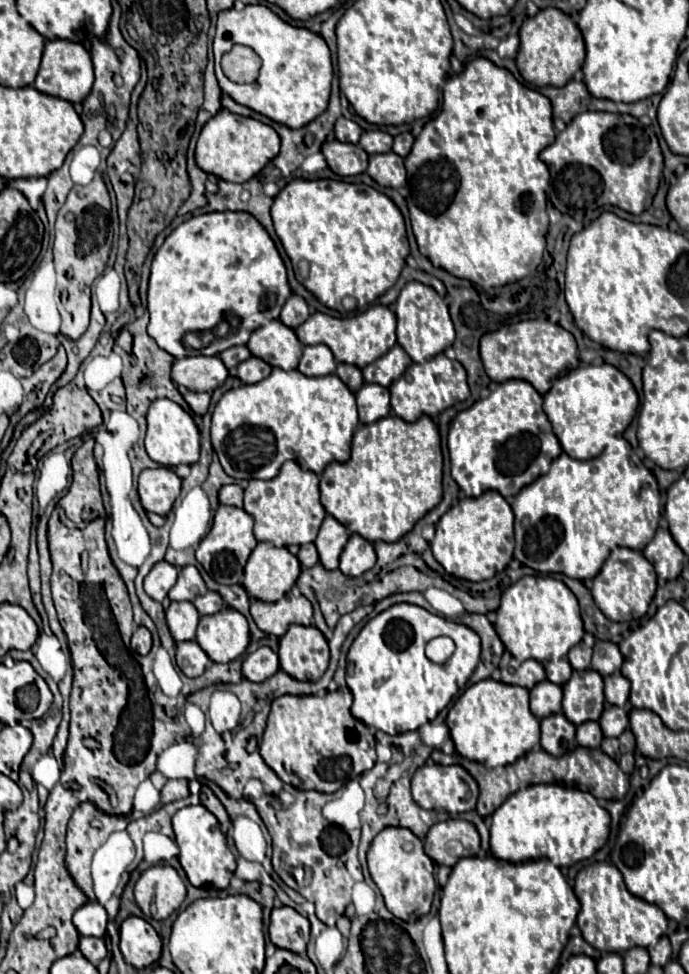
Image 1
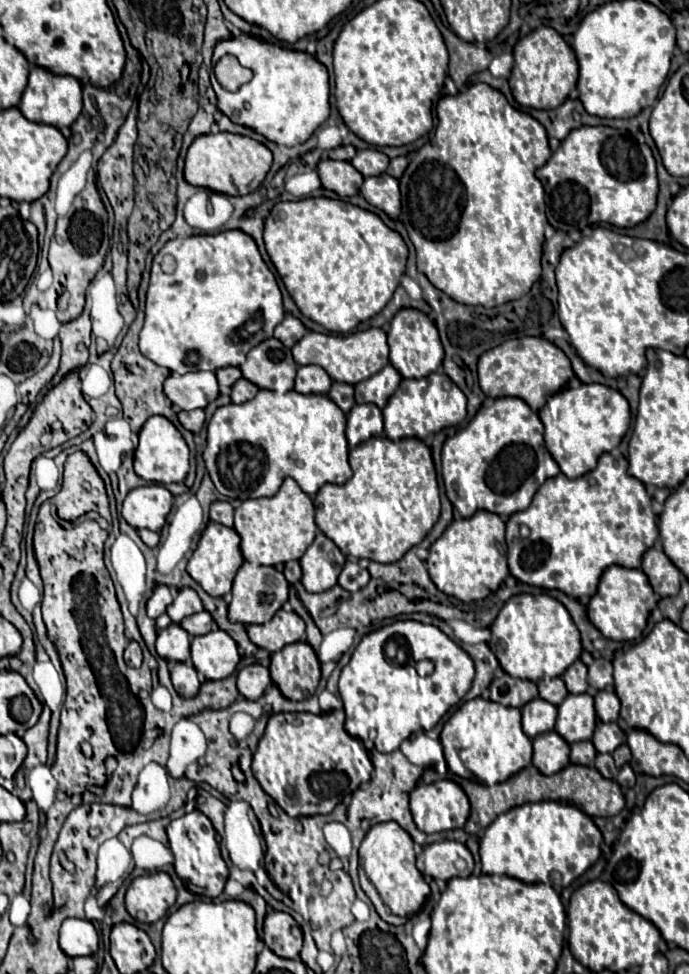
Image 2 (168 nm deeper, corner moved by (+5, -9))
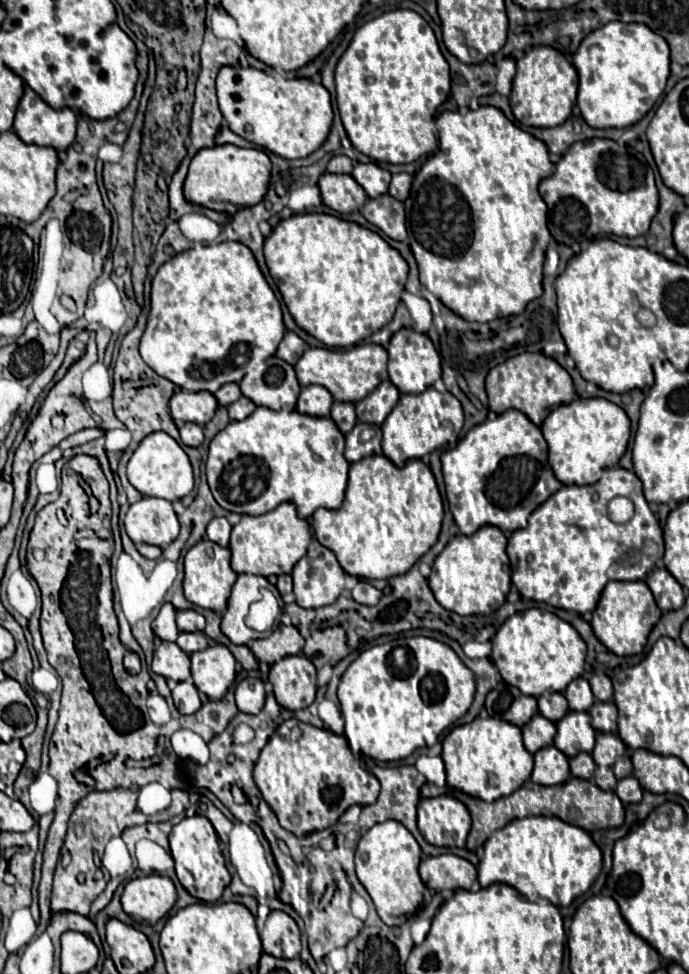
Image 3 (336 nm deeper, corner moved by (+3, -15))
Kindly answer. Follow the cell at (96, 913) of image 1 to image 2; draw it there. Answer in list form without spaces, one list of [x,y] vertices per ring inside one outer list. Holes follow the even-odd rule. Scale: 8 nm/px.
[[[67,918],[59,930],[59,946],[69,958],[93,956],[99,948],[99,934],[89,920]]]

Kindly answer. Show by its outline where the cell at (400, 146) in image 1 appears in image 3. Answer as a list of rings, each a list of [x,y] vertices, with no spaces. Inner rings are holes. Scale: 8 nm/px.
[[[399,172],[399,174],[393,174],[391,178],[391,184],[389,184],[389,194],[395,196],[397,200],[405,200],[407,198],[407,192],[411,188],[411,180],[413,176],[407,174],[407,172]]]

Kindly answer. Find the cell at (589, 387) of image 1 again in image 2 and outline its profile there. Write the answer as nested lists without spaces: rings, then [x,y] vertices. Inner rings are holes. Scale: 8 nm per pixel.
[[[581,384],[579,388],[565,388],[553,394],[553,398],[549,398],[549,402],[539,410],[539,418],[545,426],[545,446],[551,452],[553,460],[559,464],[561,472],[567,478],[579,478],[581,474],[587,474],[589,470],[593,470],[593,466],[597,466],[601,454],[611,452],[621,444],[621,438],[629,430],[631,412],[629,402],[617,390],[603,384]]]

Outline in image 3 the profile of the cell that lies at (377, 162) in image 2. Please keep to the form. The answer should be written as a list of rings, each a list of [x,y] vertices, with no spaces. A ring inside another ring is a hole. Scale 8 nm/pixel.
[[[367,162],[367,164],[355,164],[351,176],[363,186],[363,190],[367,192],[369,198],[381,196],[387,192],[389,182],[391,182],[391,172],[381,168],[375,162]]]

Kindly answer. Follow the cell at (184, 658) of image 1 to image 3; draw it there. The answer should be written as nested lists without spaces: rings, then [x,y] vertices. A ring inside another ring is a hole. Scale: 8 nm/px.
[[[173,682],[171,692],[173,692],[173,700],[175,700],[175,706],[177,706],[179,712],[191,714],[191,712],[197,712],[201,708],[201,698],[199,698],[199,692],[197,692],[195,684]]]

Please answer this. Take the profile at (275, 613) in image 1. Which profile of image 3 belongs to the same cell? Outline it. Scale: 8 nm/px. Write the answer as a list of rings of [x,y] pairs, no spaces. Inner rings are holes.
[[[279,624],[279,628],[275,632],[271,632],[267,638],[249,642],[249,648],[257,660],[273,664],[285,656],[299,654],[303,650],[303,644],[305,644],[305,640],[293,624],[289,624],[289,626]]]

